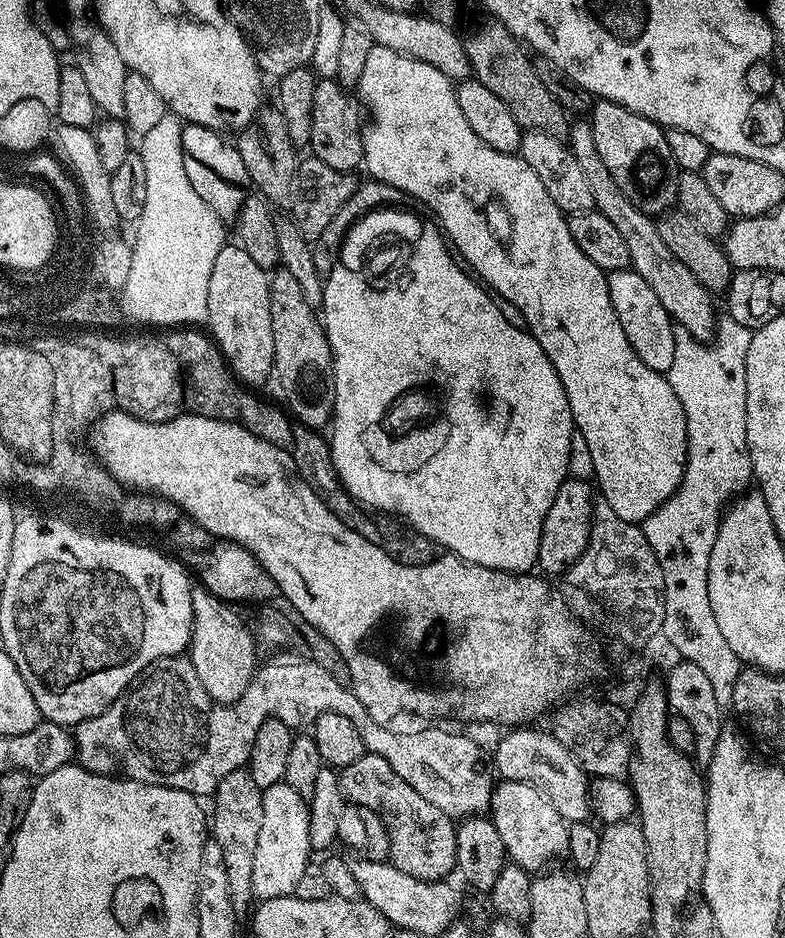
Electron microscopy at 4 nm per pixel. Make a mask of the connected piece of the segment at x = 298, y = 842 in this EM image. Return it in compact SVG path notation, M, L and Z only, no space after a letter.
M283 782L263 789L262 830L258 834L258 851L254 854L253 897L269 900L291 896L302 878L302 870L310 862L314 849L310 842L310 814L308 801L294 786Z

